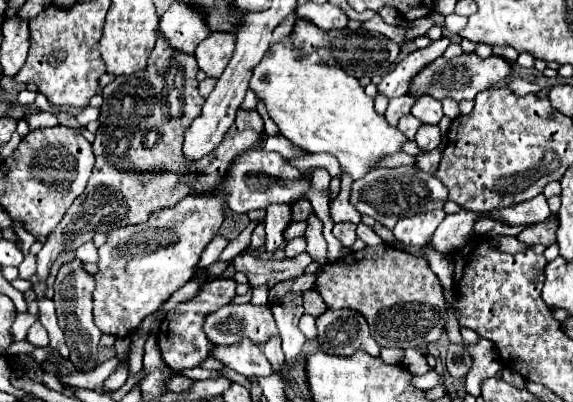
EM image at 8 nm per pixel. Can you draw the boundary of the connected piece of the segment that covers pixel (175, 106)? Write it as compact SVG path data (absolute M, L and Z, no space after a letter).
M157 30L157 42L149 56L147 68L131 76L117 76L101 90L103 106L99 130L93 142L93 174L85 192L71 204L55 232L47 236L43 250L37 254L39 282L33 284L33 290L39 304L39 322L49 332L51 348L59 350L63 360L69 358L69 348L65 344L63 330L57 324L53 300L45 296L49 268L59 254L73 252L83 242L93 240L93 234L107 234L121 226L139 224L153 212L171 208L191 194L191 184L187 184L191 178L191 164L183 160L183 134L191 126L191 120L201 114L203 106L195 76L195 58L185 56L185 52L175 52L175 48L163 40L163 32Z

